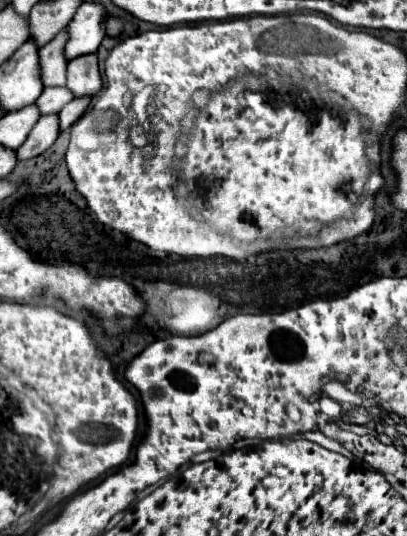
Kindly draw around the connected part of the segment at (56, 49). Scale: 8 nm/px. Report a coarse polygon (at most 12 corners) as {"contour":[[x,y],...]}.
{"contour":[[66,32],[38,50],[42,84],[66,84]]}

